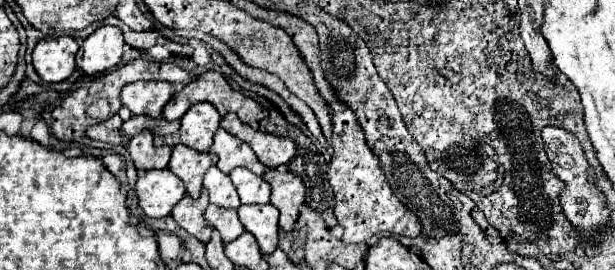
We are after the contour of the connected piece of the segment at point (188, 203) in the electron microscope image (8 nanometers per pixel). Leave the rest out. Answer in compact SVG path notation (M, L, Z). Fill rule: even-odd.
M203 188L199 198L191 198L191 196L185 194L181 198L181 202L177 202L177 206L171 212L175 222L201 242L209 242L211 232L213 232L213 226L203 218L207 204L209 204L207 202L207 190Z

